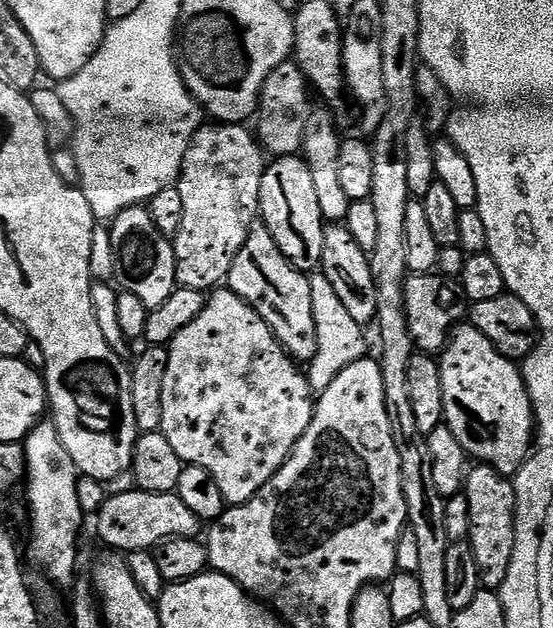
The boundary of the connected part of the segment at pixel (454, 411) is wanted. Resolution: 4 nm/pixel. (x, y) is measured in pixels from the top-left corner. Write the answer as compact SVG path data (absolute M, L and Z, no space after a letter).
M463 323L454 330L440 354L440 368L445 425L475 462L490 465L502 476L513 478L522 470L536 441L534 404L530 401L530 392L526 390L521 368L509 357L496 351L494 344L475 325L469 323Z

